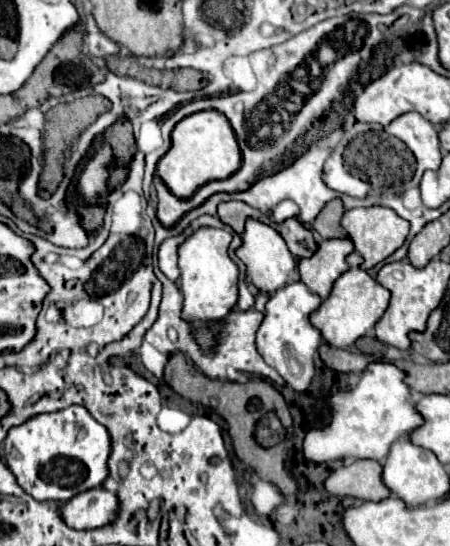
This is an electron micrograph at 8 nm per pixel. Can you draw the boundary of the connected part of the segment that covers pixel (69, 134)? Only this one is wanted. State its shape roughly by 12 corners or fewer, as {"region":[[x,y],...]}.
{"region":[[97,94],[45,114],[39,180],[49,198],[63,180],[65,150],[111,104]]}

